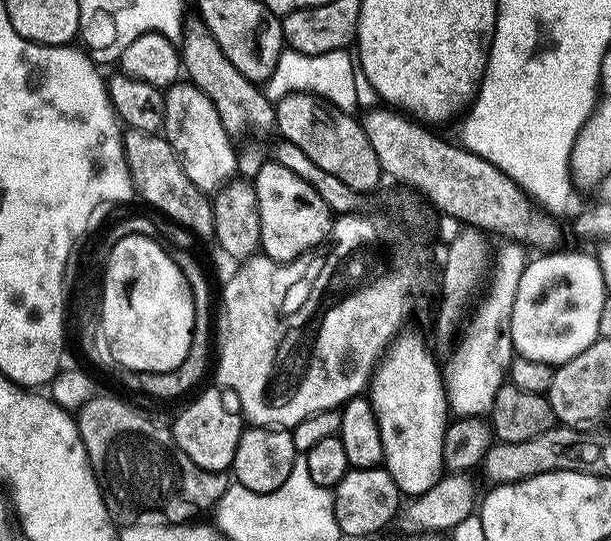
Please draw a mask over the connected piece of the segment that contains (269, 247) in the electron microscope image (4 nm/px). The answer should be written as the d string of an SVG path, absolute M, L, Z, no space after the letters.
M264 160L258 168L254 185L258 196L260 250L263 257L275 262L292 262L328 241L334 214L309 179L290 172L290 168L282 168L282 164Z

